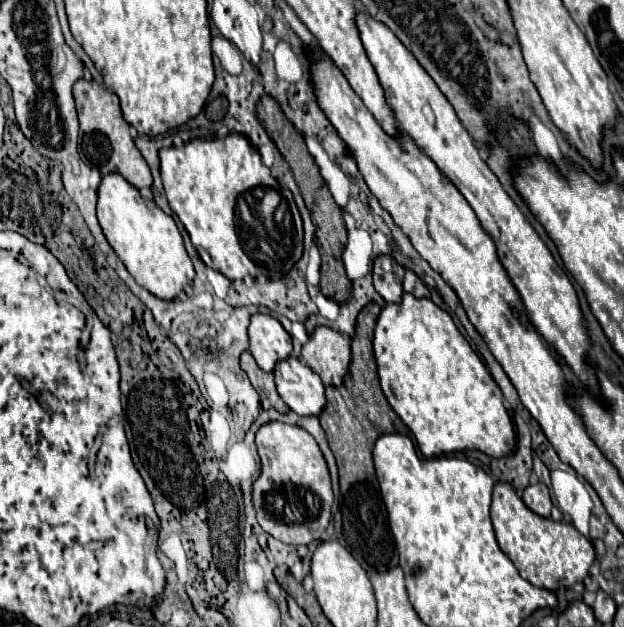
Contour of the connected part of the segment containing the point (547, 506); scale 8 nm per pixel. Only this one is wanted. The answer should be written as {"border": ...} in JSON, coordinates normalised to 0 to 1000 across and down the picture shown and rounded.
{"border":[[[862,769],[856,775],[846,775],[837,788],[837,797],[840,804],[859,817],[862,823],[872,823],[872,826],[881,826],[881,813],[885,813],[885,797],[881,797],[881,785],[875,778],[875,772]]]}

